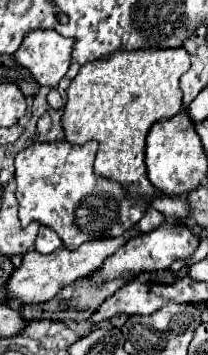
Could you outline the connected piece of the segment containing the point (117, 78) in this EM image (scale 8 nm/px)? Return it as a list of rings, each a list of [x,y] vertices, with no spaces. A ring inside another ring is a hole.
[[[183,46],[161,52],[113,52],[113,56],[103,56],[101,60],[81,66],[79,74],[71,80],[61,116],[65,140],[71,144],[85,144],[89,140],[99,142],[95,164],[99,176],[121,182],[129,188],[129,196],[133,198],[149,196],[151,206],[167,220],[181,220],[183,224],[191,218],[189,202],[185,198],[159,196],[147,178],[143,158],[149,128],[157,120],[181,112],[183,94],[179,90],[179,78],[189,66],[189,54]]]

